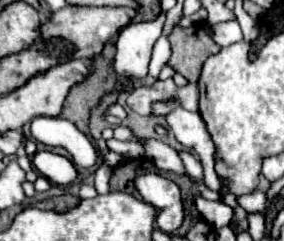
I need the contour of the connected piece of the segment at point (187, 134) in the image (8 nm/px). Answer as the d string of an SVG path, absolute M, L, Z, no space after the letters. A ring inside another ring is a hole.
M172 109L166 115L166 121L182 147L190 147L198 153L200 163L204 167L204 183L208 189L220 193L220 179L214 171L214 143L212 137L198 113L190 113L186 109Z

